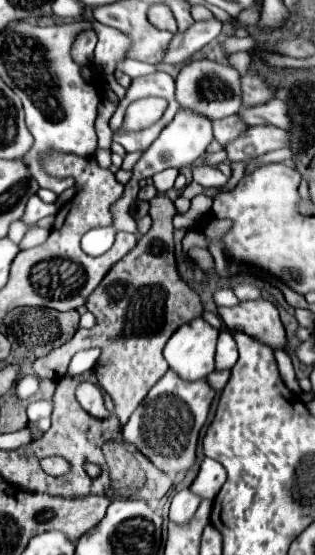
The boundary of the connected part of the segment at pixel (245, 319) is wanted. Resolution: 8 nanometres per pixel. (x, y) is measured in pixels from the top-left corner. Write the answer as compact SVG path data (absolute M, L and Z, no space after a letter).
M265 299L243 301L237 307L219 307L219 317L229 331L245 333L271 349L285 349L285 329L273 303Z

